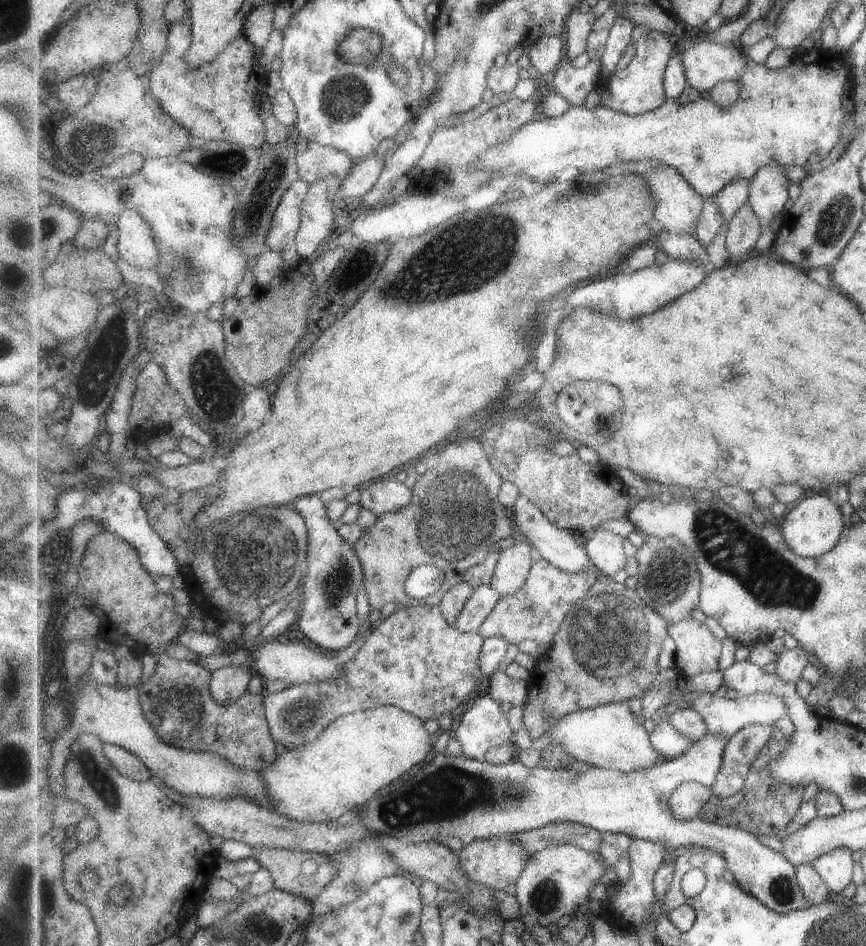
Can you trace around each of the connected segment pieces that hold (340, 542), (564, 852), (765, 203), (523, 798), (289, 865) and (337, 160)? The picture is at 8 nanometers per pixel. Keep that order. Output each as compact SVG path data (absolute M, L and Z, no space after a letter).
M319 494L303 496L293 500L293 506L303 514L308 528L308 571L305 573L303 588L303 612L300 612L299 628L302 640L315 646L330 650L335 654L338 649L347 648L351 642L355 642L365 626L359 625L359 612L357 612L357 592L364 586L364 568L357 556L355 545L346 542L339 536L339 532L333 528L329 516L327 516L327 504Z
M574 844L553 845L536 852L515 883L513 902L520 909L519 923L530 930L534 926L555 924L565 915L572 917L583 902L601 895L601 878L605 870L607 867L599 853L589 852Z
M771 163L765 165L753 178L749 202L754 213L762 222L762 233L757 241L755 253L771 250L776 243L778 233L769 230L769 224L775 216L784 216L785 204L789 200L791 180L785 174L784 165Z
M707 733L680 757L630 773L605 767L597 767L586 772L576 772L573 769L548 769L541 765L529 767L519 763L518 759L494 765L482 758L470 759L439 753L425 765L425 768L416 770L409 778L385 794L373 796L359 809L353 810L350 816L354 819L360 818L373 833L415 844L431 841L443 843L446 838L459 838L468 844L479 839L538 829L554 822L571 821L601 832L621 832L635 839L661 843L669 855L670 851L681 846L705 847L721 853L727 861L726 868L734 875L735 882L770 909L784 915L806 909L811 906L811 902L798 883L796 866L785 858L783 853L778 854L775 850L764 846L759 842L758 836L748 830L712 823L701 818L692 821L679 820L670 808L672 792L682 782L687 780L702 782L708 787L715 784L721 772L727 743L728 740L723 737Z
M253 848L256 850L256 856L253 858L259 862L261 867L268 868L272 872L275 888L309 899L313 904L336 873L336 867L328 858L328 854L293 849Z
M294 137L294 141L299 176L310 186L335 174L344 180L352 171L354 161L346 152L307 139Z

